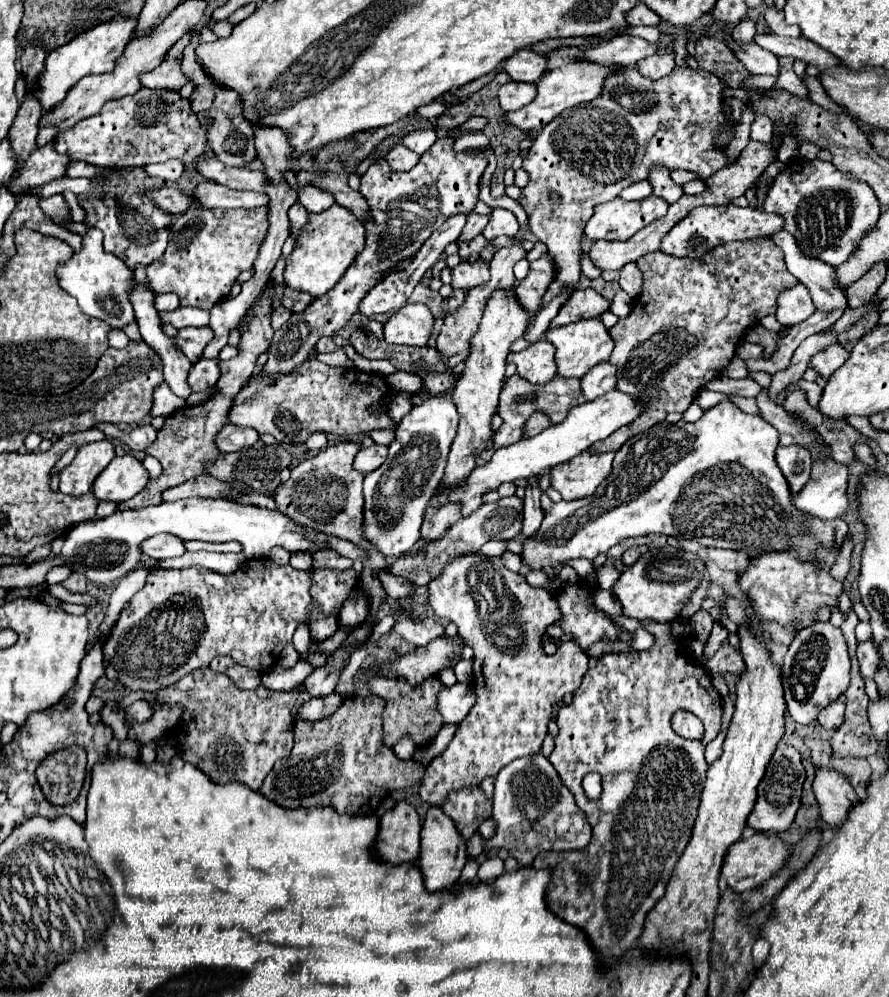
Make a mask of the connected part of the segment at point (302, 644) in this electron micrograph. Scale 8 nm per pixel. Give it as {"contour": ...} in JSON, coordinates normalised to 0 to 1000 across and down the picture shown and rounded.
{"contour":[[[343,625],[336,626],[330,637],[328,644],[332,651],[339,658],[345,655],[349,643],[350,639],[346,627]]]}

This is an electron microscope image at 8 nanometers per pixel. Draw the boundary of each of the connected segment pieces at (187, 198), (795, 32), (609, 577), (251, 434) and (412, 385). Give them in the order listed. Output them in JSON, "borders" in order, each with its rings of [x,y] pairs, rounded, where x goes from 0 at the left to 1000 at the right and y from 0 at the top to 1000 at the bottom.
{"borders":[[[[187,186],[187,188],[180,190],[180,192],[166,192],[164,196],[166,196],[171,202],[175,202],[175,204],[180,206],[180,210],[189,212],[191,216],[205,216],[205,214],[218,204],[216,196],[205,194],[205,192],[202,192],[200,188],[196,188],[196,186]]],[[[868,5],[868,7],[862,7],[859,19],[862,19],[862,25],[868,29],[868,33],[873,33],[873,35],[900,37],[900,27],[884,25],[884,23],[882,23],[882,13],[880,13],[877,9],[873,9],[871,5]]],[[[677,567],[672,571],[673,588],[679,592],[687,592],[697,577],[699,574],[692,570]]],[[[256,424],[247,430],[247,436],[243,436],[243,448],[250,454],[259,454],[259,452],[270,452],[274,448],[283,448],[290,440],[292,438],[286,430]]],[[[443,372],[441,376],[434,376],[432,382],[445,390],[445,392],[461,392],[461,394],[472,394],[475,390],[475,380],[470,376],[463,374],[454,374],[454,372]]]]}

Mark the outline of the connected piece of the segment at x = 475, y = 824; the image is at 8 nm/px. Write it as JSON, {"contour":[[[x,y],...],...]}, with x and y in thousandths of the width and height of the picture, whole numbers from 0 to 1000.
{"contour":[[[524,789],[520,793],[508,793],[495,811],[513,825],[520,842],[529,842],[538,829],[553,819],[553,803],[544,797],[540,789]]]}

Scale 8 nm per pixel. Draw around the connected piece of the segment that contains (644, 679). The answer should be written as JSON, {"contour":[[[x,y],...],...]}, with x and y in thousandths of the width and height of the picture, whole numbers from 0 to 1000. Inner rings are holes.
{"contour":[[[722,623],[722,629],[736,637],[738,645],[727,653],[679,657],[657,677],[652,691],[646,693],[646,703],[641,707],[632,705],[625,717],[628,739],[619,765],[625,769],[632,785],[643,793],[648,807],[659,815],[661,825],[666,825],[666,842],[652,854],[612,854],[598,866],[603,872],[621,874],[614,890],[614,908],[623,918],[661,938],[675,970],[688,970],[688,966],[713,952],[724,930],[724,920],[749,896],[749,886],[776,844],[783,823],[787,793],[796,773],[792,749],[810,735],[812,721],[810,697],[799,677],[792,675],[772,651],[774,641],[758,641],[754,625]],[[763,711],[790,721],[794,729],[790,743],[774,743],[756,733],[754,721]],[[666,773],[677,779],[677,797],[670,803],[664,803],[652,787],[657,777]]]}

